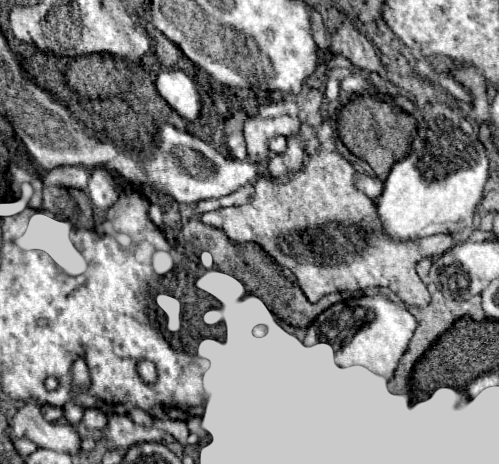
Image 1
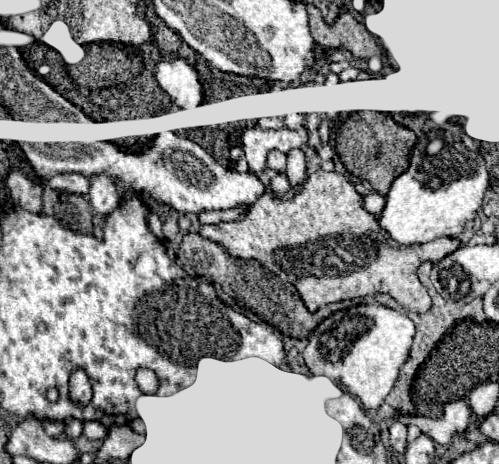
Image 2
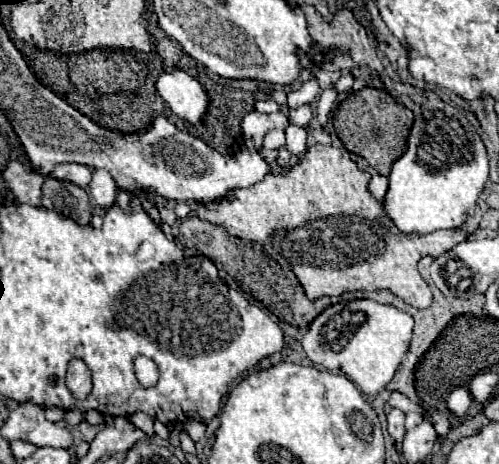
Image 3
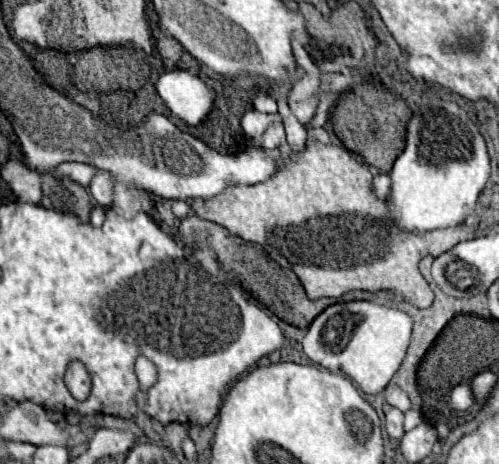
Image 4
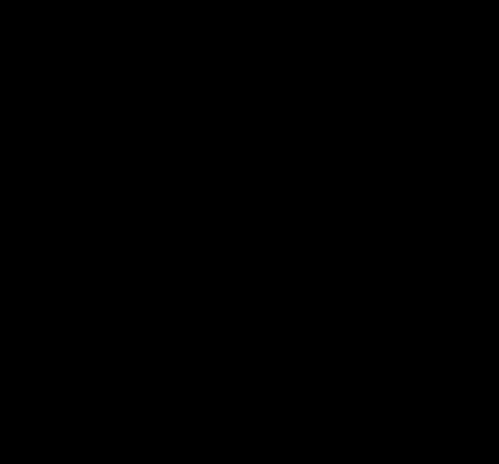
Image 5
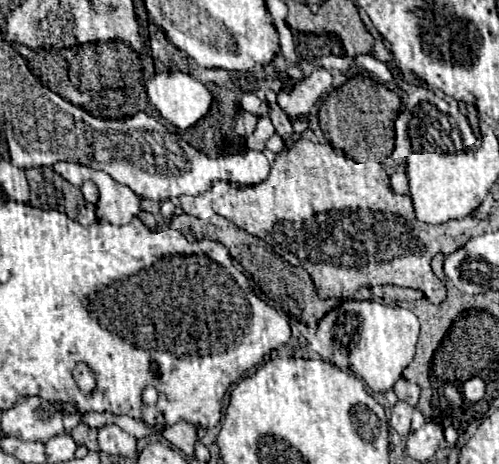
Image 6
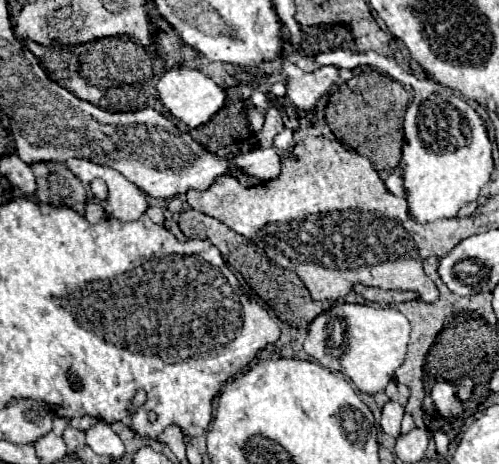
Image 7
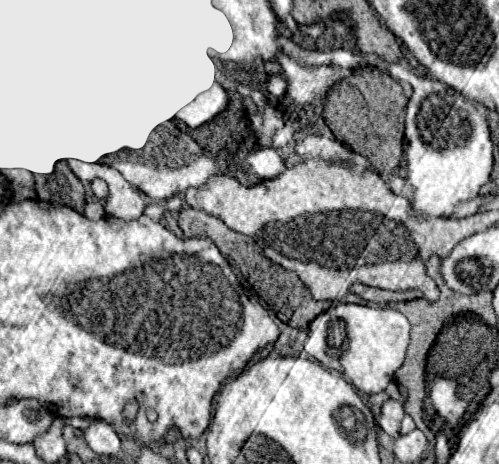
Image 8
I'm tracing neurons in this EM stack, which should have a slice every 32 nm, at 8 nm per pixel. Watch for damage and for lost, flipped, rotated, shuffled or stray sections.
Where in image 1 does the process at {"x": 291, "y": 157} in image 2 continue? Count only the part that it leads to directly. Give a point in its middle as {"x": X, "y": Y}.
{"x": 293, "y": 158}

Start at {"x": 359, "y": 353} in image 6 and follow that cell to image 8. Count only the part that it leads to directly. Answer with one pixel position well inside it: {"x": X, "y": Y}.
{"x": 367, "y": 344}

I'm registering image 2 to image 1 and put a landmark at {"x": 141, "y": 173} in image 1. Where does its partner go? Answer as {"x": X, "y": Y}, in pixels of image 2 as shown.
{"x": 141, "y": 178}

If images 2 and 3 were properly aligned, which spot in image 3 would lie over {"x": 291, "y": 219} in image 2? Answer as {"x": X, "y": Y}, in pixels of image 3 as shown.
{"x": 291, "y": 199}

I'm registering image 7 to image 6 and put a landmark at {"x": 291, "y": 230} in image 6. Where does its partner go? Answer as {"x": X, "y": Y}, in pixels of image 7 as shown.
{"x": 282, "y": 232}

